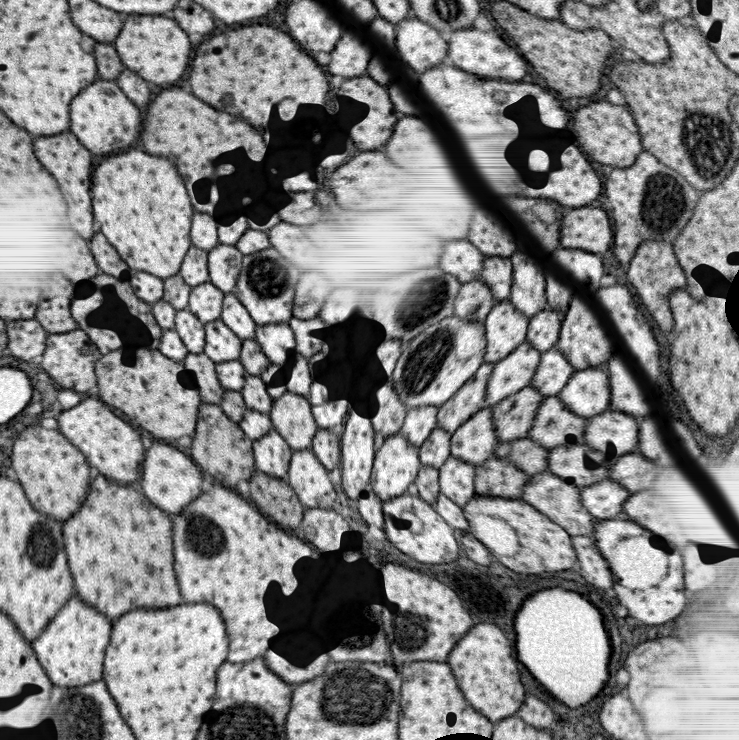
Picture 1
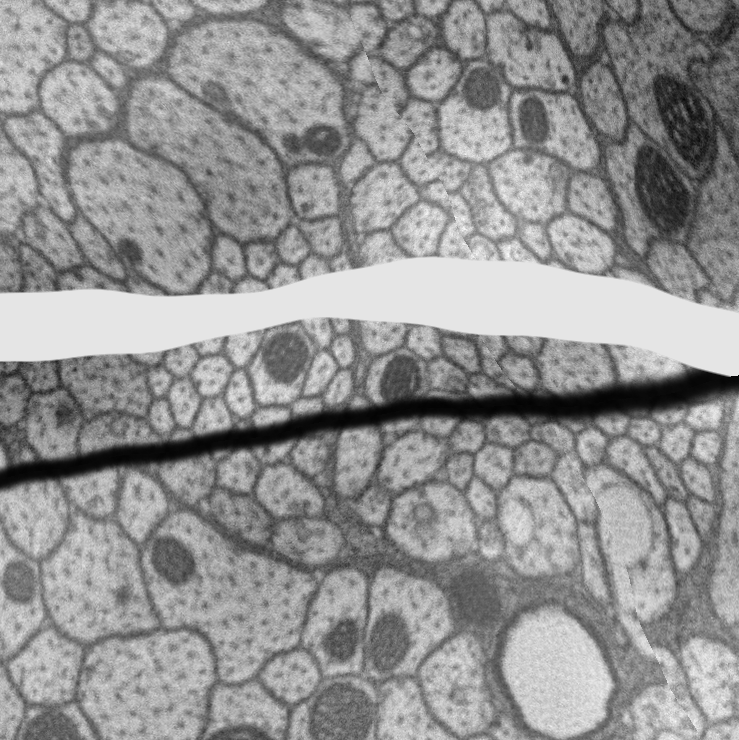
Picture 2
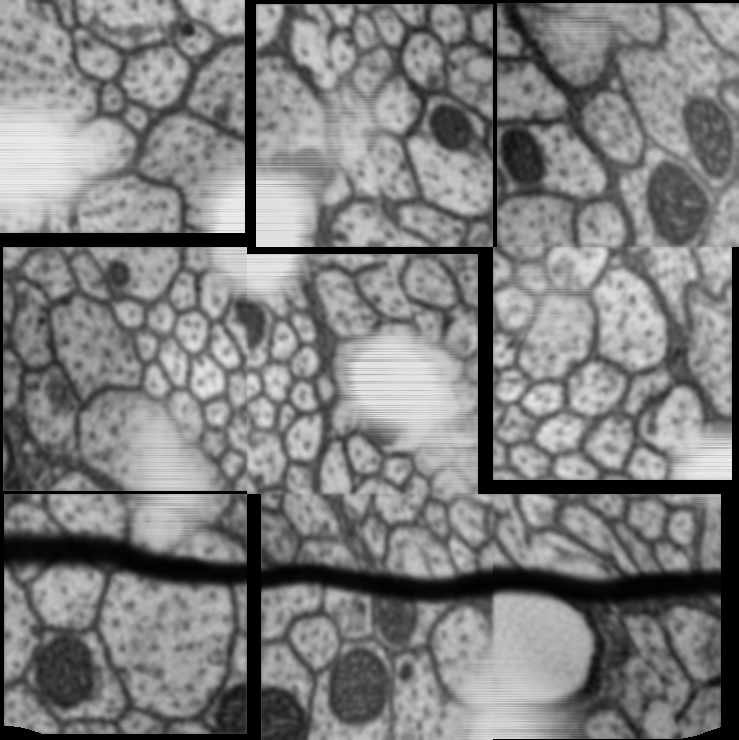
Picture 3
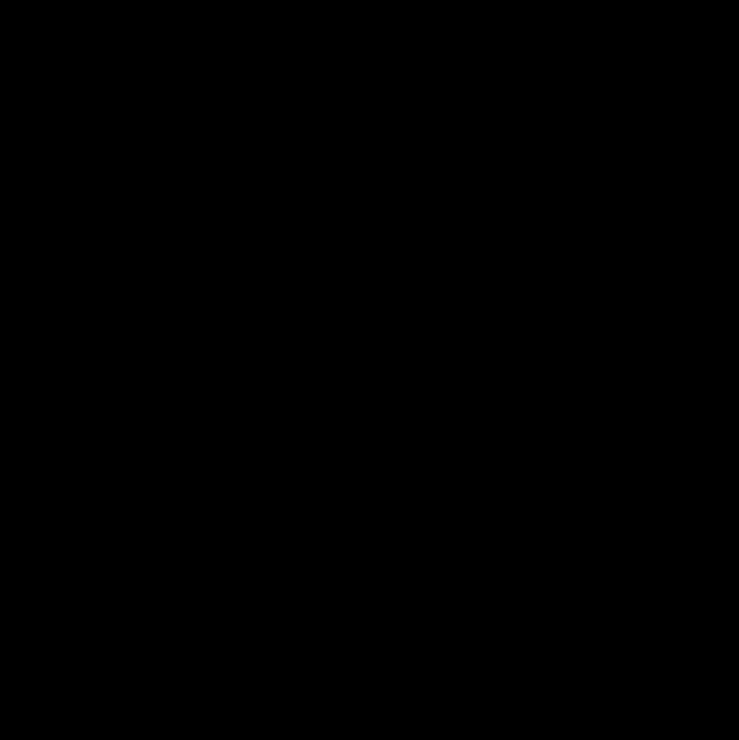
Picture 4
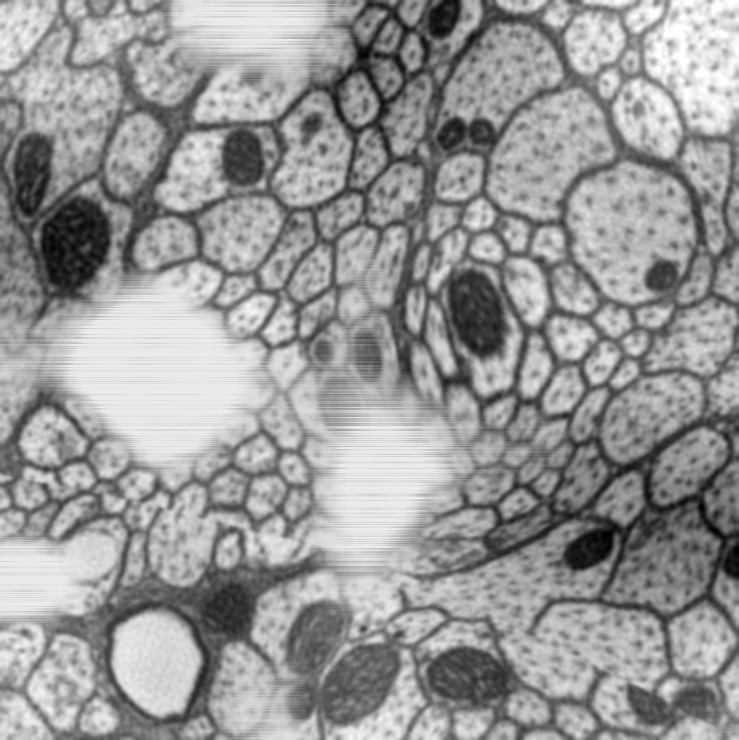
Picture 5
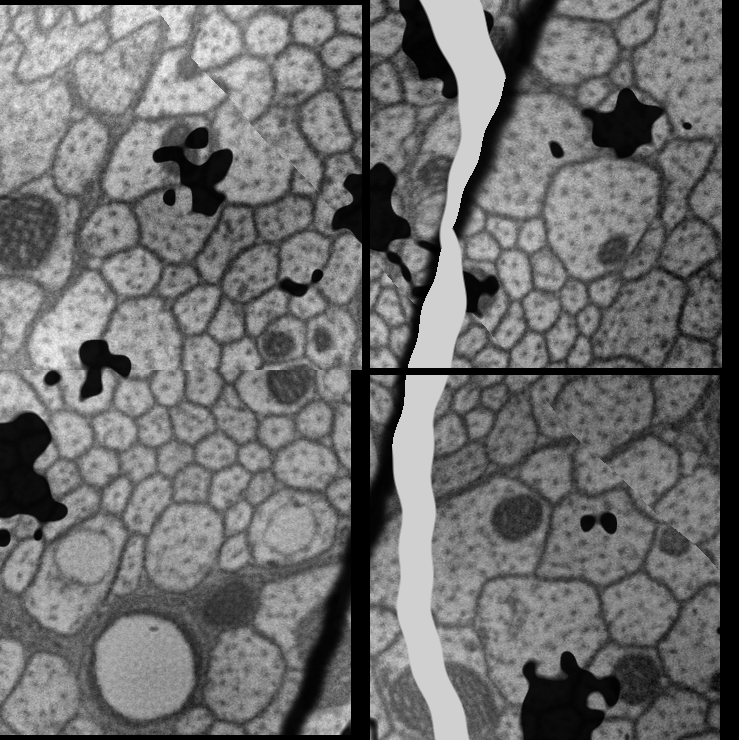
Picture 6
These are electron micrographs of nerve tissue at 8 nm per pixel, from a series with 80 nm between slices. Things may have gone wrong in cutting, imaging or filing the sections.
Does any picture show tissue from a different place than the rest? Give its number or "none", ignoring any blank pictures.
none

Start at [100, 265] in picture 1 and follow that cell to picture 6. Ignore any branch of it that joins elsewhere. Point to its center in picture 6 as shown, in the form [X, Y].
[644, 258]

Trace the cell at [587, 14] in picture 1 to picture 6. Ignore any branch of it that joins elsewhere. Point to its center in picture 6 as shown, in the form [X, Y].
[45, 52]

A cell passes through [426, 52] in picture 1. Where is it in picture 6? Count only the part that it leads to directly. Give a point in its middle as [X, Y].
[267, 34]

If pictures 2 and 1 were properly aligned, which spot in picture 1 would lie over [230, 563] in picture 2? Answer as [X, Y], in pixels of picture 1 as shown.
[260, 543]

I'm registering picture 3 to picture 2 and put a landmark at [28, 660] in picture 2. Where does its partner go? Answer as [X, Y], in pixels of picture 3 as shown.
[48, 581]

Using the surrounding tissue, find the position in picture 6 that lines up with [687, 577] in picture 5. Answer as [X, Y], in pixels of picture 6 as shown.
[620, 554]

